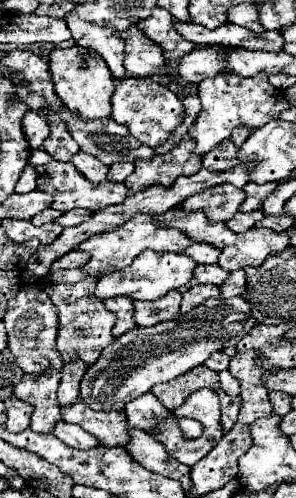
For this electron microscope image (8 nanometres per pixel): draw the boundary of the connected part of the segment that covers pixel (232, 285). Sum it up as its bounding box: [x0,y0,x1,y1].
[220,269,246,299]

